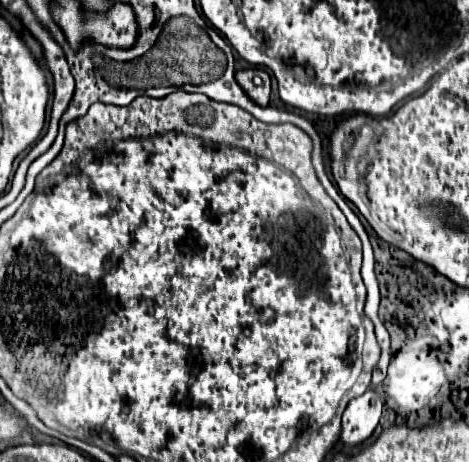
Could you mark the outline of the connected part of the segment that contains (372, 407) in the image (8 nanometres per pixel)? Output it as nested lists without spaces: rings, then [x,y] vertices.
[[[367,390],[363,396],[353,398],[343,414],[341,442],[357,446],[367,440],[379,424],[383,412],[383,400],[375,390]]]

